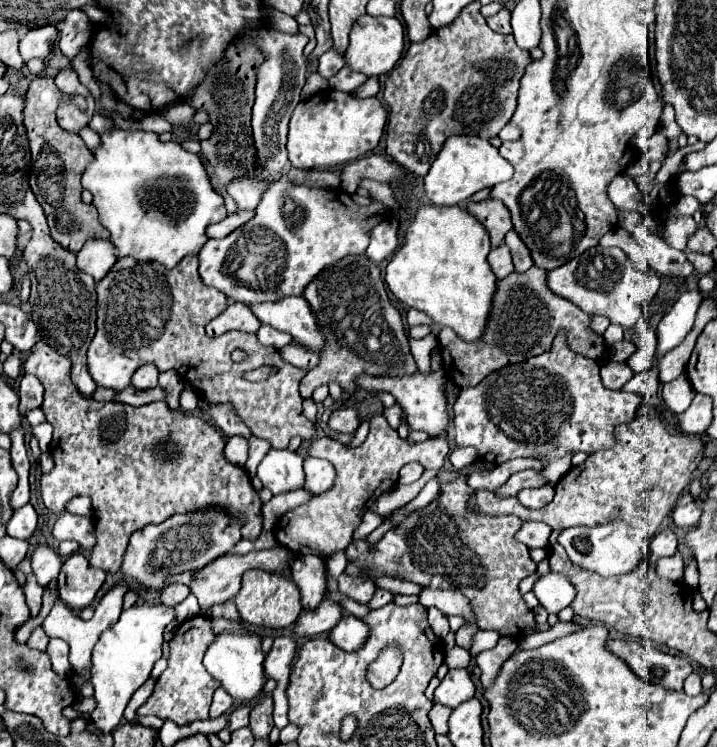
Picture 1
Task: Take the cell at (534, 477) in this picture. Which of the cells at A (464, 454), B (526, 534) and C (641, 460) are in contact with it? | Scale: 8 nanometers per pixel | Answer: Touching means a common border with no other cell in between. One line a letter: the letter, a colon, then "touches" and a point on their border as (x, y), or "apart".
A: apart
B: apart
C: touches (504, 495)

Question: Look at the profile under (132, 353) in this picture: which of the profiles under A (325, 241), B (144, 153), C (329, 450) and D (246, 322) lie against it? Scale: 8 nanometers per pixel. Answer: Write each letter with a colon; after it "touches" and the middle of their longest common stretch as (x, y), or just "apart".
A: touches (205, 283)
B: touches (157, 261)
C: touches (311, 441)
D: touches (227, 331)

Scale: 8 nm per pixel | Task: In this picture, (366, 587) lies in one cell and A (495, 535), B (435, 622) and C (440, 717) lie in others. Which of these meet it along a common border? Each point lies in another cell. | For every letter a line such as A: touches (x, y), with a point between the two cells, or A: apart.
A: touches (355, 576)
B: apart
C: apart

